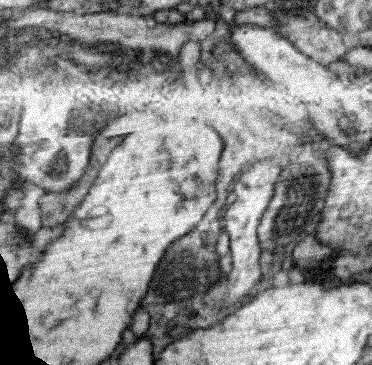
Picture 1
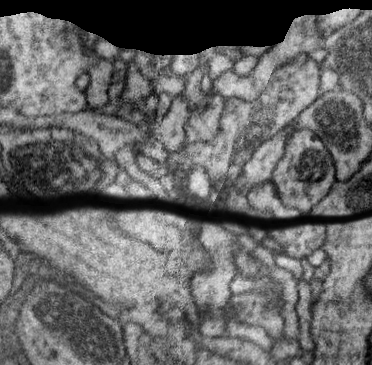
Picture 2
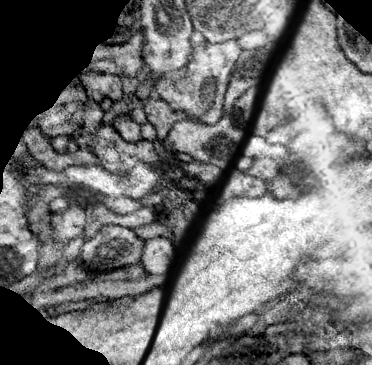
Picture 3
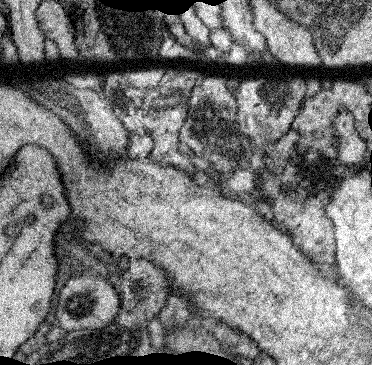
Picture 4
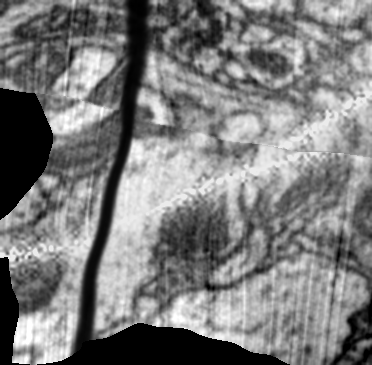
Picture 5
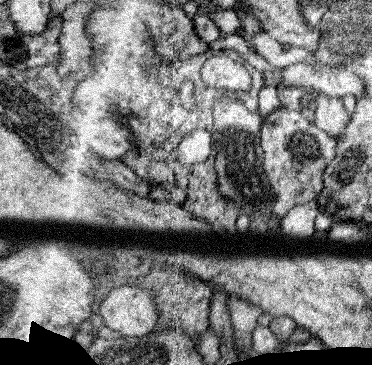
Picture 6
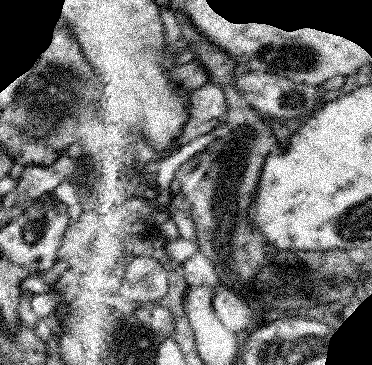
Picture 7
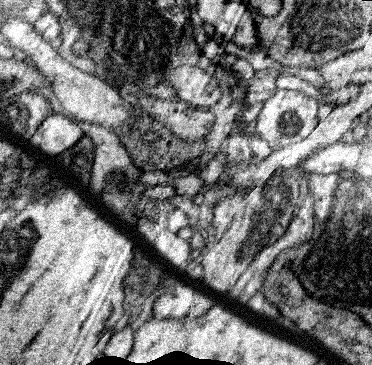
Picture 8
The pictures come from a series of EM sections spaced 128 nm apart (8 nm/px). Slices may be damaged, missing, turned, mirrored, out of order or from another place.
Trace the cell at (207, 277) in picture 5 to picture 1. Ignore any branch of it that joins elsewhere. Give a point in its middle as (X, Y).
(254, 190)

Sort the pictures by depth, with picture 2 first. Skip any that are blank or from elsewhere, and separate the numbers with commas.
2, 3, 6, 4, 7, 8, 5, 1

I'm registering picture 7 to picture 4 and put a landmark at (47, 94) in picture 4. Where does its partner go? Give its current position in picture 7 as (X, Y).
(248, 286)

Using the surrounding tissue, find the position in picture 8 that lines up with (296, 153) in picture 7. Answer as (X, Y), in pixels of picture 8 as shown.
(105, 277)

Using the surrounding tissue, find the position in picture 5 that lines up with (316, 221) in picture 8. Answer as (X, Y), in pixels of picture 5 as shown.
(367, 171)

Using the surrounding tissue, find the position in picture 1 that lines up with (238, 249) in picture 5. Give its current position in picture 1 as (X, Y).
(228, 292)

